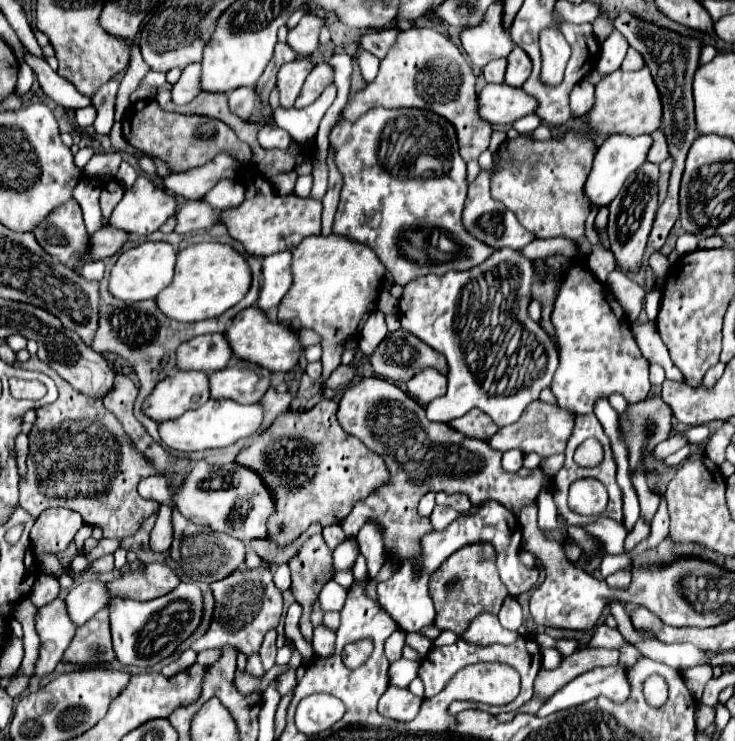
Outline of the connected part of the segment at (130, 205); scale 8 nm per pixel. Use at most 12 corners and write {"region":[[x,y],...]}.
{"region":[[140,176],[112,210],[110,226],[148,236],[176,200]]}

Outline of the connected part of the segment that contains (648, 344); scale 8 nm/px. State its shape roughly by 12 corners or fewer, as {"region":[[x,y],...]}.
{"region":[[652,320],[630,322],[634,338],[652,364],[668,380],[684,382]]}

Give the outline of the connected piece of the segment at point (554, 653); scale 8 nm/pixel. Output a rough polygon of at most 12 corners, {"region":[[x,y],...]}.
{"region":[[554,648],[542,650],[542,666],[556,668],[562,654]]}

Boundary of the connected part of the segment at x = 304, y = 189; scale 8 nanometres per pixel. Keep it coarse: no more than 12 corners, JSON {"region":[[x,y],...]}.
{"region":[[302,176],[296,182],[294,194],[298,198],[310,196],[312,176]]}

